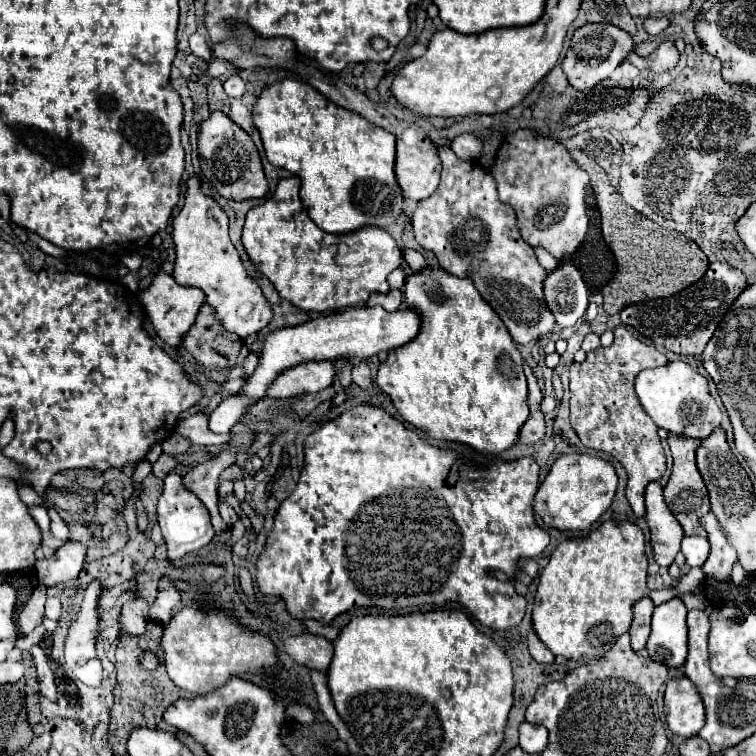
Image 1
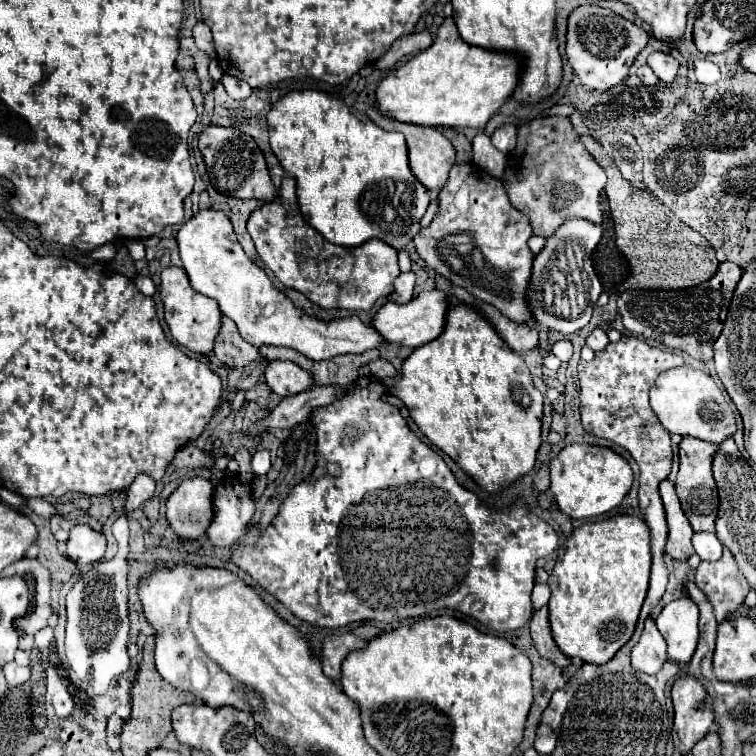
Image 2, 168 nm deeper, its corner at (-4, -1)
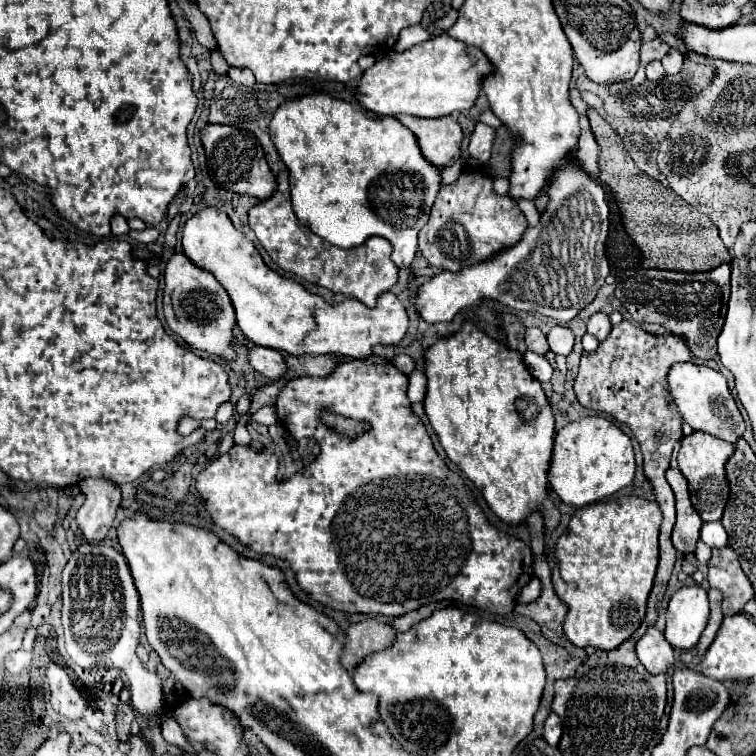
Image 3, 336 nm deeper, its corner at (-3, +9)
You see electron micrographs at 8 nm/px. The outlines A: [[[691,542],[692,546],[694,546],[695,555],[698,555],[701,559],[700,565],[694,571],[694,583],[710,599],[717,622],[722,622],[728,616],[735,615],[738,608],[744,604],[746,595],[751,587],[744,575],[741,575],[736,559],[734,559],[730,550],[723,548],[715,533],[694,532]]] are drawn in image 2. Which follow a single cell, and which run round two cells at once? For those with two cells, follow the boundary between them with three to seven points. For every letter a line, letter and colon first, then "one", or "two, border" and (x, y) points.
A: two, border (723, 548), (720, 558), (712, 561), (701, 561)

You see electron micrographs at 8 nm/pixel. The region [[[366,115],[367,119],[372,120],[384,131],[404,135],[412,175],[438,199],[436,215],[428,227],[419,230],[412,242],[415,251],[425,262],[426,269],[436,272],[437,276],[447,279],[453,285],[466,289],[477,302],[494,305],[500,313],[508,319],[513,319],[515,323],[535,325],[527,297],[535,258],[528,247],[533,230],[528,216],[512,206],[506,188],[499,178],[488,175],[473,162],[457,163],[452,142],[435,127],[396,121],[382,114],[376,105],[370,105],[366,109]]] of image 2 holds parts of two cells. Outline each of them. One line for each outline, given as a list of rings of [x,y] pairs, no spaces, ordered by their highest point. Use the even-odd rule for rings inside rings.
[[[370,105],[366,109],[366,115],[367,119],[372,120],[373,123],[376,123],[384,131],[399,132],[404,135],[407,144],[410,171],[429,193],[435,194],[439,192],[439,189],[444,187],[451,167],[457,162],[455,160],[453,144],[449,139],[444,137],[443,132],[440,132],[435,127],[396,121],[382,114],[376,105]]]
[[[456,163],[451,167],[446,184],[435,193],[438,210],[431,223],[419,230],[412,245],[425,262],[426,269],[436,272],[457,287],[466,289],[477,302],[494,305],[500,313],[515,323],[535,325],[527,291],[531,281],[534,253],[528,247],[533,230],[528,216],[512,206],[506,188],[499,178],[488,175],[475,163]]]

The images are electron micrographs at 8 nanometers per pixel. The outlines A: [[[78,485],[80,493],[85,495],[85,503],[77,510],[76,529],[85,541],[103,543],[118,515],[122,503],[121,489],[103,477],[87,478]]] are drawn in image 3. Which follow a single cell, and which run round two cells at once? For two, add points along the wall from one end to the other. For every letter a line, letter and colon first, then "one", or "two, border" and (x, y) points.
A: one

